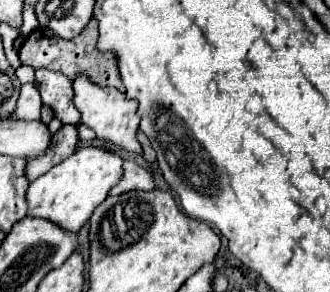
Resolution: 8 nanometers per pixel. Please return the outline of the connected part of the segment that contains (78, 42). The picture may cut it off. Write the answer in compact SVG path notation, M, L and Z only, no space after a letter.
M92 19L84 31L74 37L72 41L66 41L66 39L60 39L56 35L42 35L42 37L34 37L34 31L26 37L24 45L20 47L20 61L24 65L30 65L34 69L50 69L50 71L58 71L58 73L64 73L68 79L74 79L78 73L86 73L94 83L98 85L104 85L104 87L116 87L118 91L124 91L124 85L120 81L120 75L118 75L118 67L116 67L116 59L110 55L110 53L98 53L96 49L96 39L98 39L98 23Z

